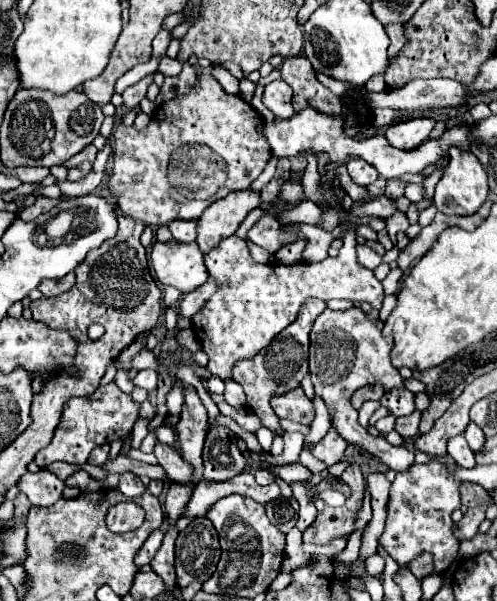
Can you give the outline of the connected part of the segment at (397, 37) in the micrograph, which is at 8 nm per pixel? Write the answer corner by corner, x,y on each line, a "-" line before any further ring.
390,22
388,26
384,26
386,28
386,32
388,32
388,36
390,36
390,46
388,46
388,50
392,50
390,54
396,54
396,50
400,50
402,46
404,46
404,28
402,28
402,24
400,22

